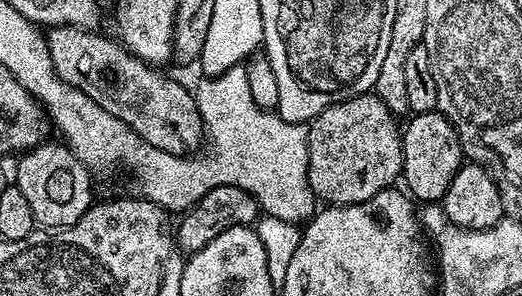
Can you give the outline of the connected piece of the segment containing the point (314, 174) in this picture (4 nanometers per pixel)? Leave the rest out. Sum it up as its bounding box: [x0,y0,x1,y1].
[307,94,402,206]

